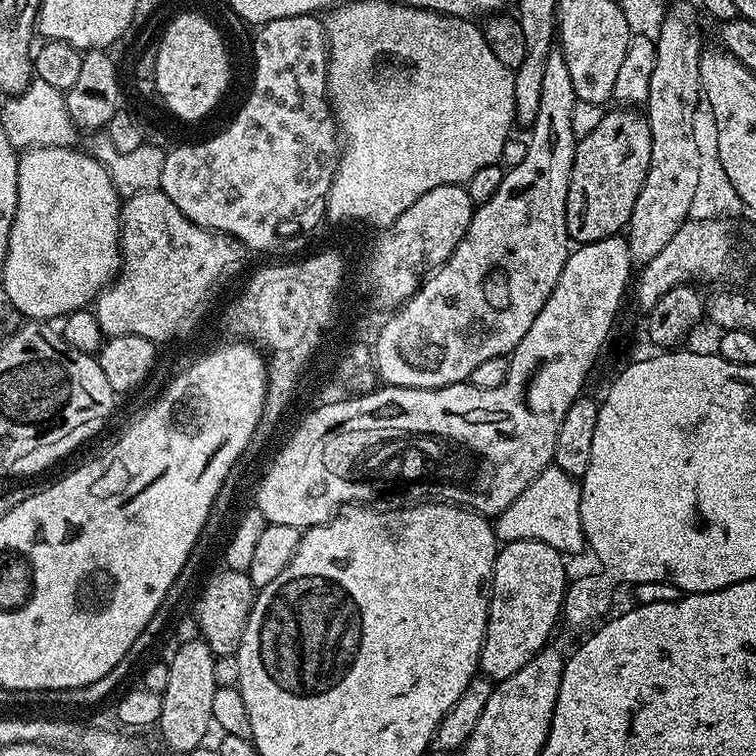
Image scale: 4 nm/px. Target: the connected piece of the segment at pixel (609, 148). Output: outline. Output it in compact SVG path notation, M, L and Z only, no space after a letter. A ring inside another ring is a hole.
M616 106L605 111L598 126L576 142L574 166L566 194L566 230L577 245L623 233L650 170L650 126L643 111Z

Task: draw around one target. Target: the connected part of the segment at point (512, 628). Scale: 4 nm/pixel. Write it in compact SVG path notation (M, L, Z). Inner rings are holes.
M519 540L504 544L497 551L490 599L488 601L488 625L484 635L484 645L480 651L479 671L493 682L510 678L510 674L518 674L526 662L533 660L549 643L548 640L562 616L564 607L564 589L570 583L570 575L564 569L565 557L554 547L546 546L541 540Z

